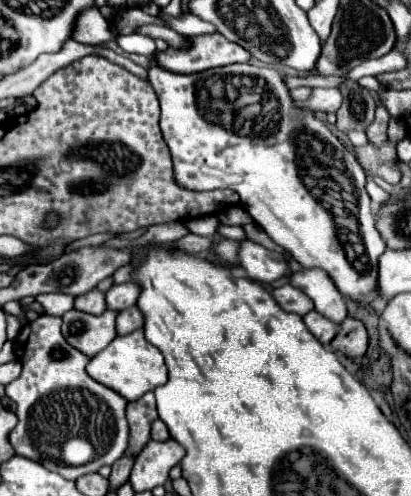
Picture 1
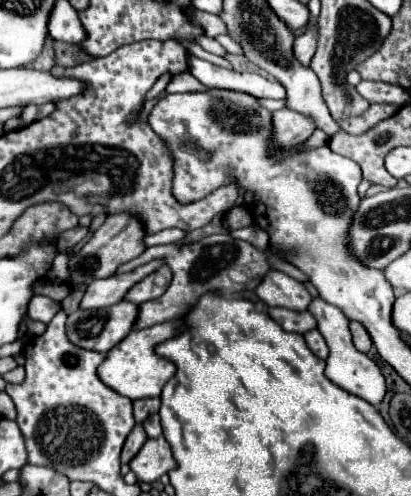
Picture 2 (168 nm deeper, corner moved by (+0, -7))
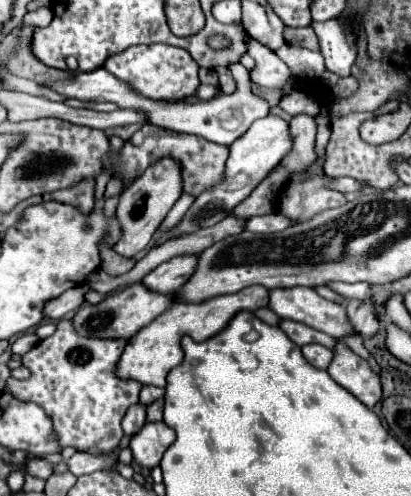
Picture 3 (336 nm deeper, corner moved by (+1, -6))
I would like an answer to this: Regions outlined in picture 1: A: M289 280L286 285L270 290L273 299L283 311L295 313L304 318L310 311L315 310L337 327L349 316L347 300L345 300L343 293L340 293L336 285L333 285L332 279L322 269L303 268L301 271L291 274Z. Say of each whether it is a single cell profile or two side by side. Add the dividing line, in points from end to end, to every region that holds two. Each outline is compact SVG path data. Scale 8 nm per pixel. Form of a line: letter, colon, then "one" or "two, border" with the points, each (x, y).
A: two, border (289, 284), (299, 288), (312, 301), (314, 309)

